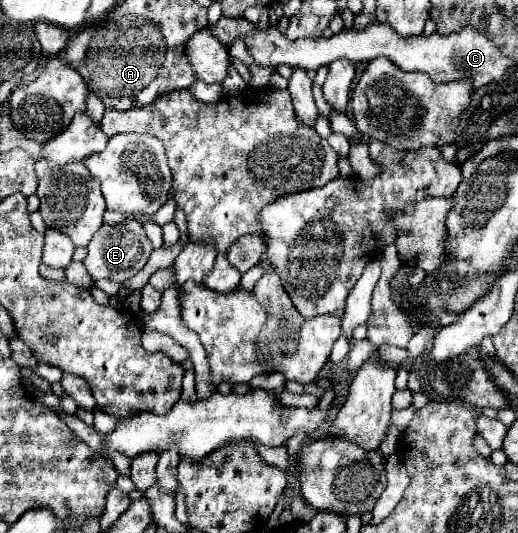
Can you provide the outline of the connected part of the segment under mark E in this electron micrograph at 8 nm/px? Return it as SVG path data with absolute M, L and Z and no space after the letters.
M124 219L122 223L102 223L102 227L96 231L96 235L92 237L86 249L88 249L88 255L84 259L84 265L90 271L92 279L112 279L122 283L124 279L130 279L144 267L144 263L150 257L152 243L148 241L138 221Z

